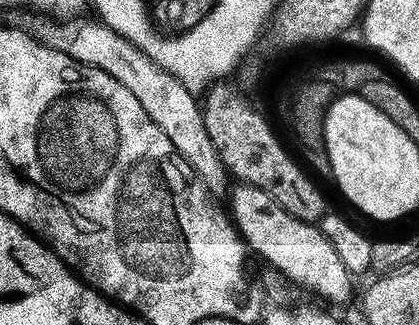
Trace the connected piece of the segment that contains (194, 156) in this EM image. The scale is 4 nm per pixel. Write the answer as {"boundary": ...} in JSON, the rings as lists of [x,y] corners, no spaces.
{"boundary":[[[73,17],[64,22],[54,22],[43,18],[33,28],[36,39],[59,52],[65,52],[83,64],[93,65],[101,71],[117,78],[119,82],[140,102],[141,108],[159,128],[160,133],[169,138],[171,147],[187,164],[197,172],[219,170],[219,155],[205,130],[203,111],[196,95],[192,94],[177,77],[165,71],[155,61],[128,41],[125,37],[108,28],[101,21]]]}

